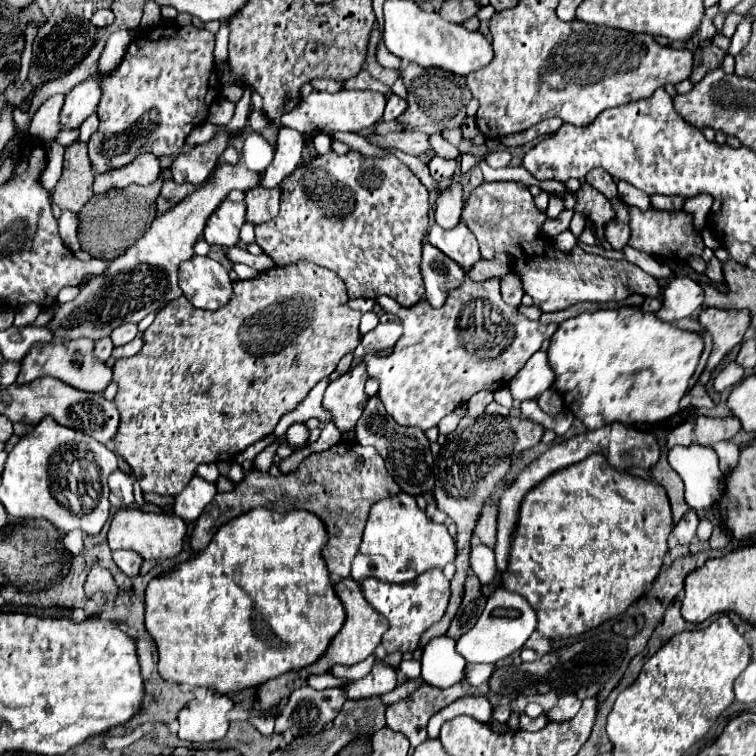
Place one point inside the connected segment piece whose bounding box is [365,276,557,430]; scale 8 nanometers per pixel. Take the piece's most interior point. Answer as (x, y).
(472, 343)

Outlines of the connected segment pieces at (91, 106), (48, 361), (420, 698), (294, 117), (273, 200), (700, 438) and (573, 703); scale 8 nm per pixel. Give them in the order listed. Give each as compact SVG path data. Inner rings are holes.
M89 76L85 82L77 84L65 98L61 110L61 130L79 128L81 122L97 110L99 102L99 84L101 76Z
M79 338L73 342L59 342L59 344L39 344L39 348L33 348L21 362L21 372L17 376L19 384L27 384L41 376L53 376L69 386L83 390L83 392L103 392L109 382L112 381L112 368L107 368L105 363L95 358L93 354L94 342L87 338Z
M457 682L457 684L449 686L449 688L435 688L435 686L431 686L431 684L425 684L425 686L421 686L417 692L413 692L409 698L402 699L401 701L387 706L385 711L387 715L395 714L401 709L401 716L386 716L386 726L391 728L391 730L395 730L395 732L403 732L403 734L409 738L411 746L417 748L417 746L423 744L425 738L427 738L427 722L429 722L429 718L431 718L435 712L439 712L441 708L449 706L451 702L455 702L455 700L459 700L459 698L463 698L463 696L483 696L483 698L489 700L491 710L497 710L497 708L501 706L501 700L503 700L503 694L497 694L497 692L489 690L489 688L471 688L471 686L465 684L465 682Z
M341 90L337 94L329 92L311 92L307 98L299 102L297 108L293 108L289 114L283 114L281 126L293 128L301 132L303 136L311 136L315 132L361 132L377 124L383 116L387 98L381 92L373 90Z
M255 186L245 192L245 204L247 204L247 220L253 224L263 224L277 216L279 212L279 196L281 188L265 188Z
M699 416L693 432L693 440L701 446L713 446L723 440L731 440L741 430L741 422L735 416L727 418L707 418Z
M563 694L559 698L559 704L551 710L545 712L547 716L547 722L565 722L565 720L571 720L581 708L581 700L575 696L575 694Z

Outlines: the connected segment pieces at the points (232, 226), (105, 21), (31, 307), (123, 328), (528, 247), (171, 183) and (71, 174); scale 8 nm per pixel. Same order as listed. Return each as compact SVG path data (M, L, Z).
M223 200L205 224L205 242L217 246L235 246L239 242L239 230L245 222L245 204Z
M97 10L97 12L93 14L91 22L93 22L95 26L109 26L109 24L113 24L113 12L111 12L111 10Z
M25 304L17 310L13 324L15 326L29 326L39 316L39 312L41 312L41 308L37 304Z
M121 324L119 328L115 328L113 332L111 332L111 340L113 340L113 344L115 346L123 346L123 344L127 344L127 342L131 342L133 338L137 336L137 324Z
M483 182L465 202L461 220L475 234L481 256L491 258L499 252L509 252L515 262L515 272L523 280L525 294L529 294L543 312L565 310L577 302L621 302L629 294L659 296L659 282L627 260L607 260L603 256L587 254L579 246L571 252L557 250L549 240L539 236L545 214L535 208L529 188L521 182Z
M163 170L163 188L161 188L161 194L159 194L159 200L157 200L157 210L163 214L167 212L169 208L173 208L179 200L183 200L185 196L189 196L191 192L197 190L197 186L191 186L191 184L177 184L171 176L169 170Z
M73 142L65 148L63 174L53 190L53 202L61 210L79 212L93 196L93 168L87 158L87 144Z

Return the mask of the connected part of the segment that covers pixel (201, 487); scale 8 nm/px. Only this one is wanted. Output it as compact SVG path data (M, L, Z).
M193 476L191 482L187 484L187 488L175 498L173 504L173 514L183 518L183 520L197 520L199 514L203 512L203 508L213 500L213 496L217 494L215 484L203 480L201 476Z

